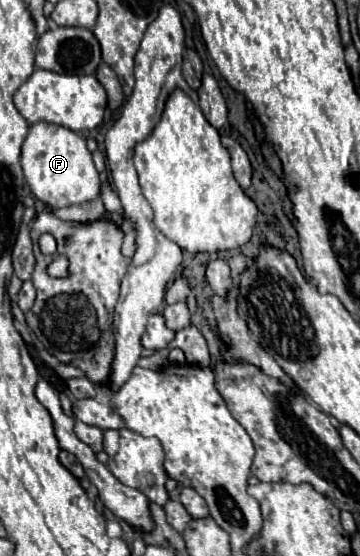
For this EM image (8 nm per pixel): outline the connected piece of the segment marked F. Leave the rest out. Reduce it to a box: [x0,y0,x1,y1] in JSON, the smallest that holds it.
[21,125,101,207]

